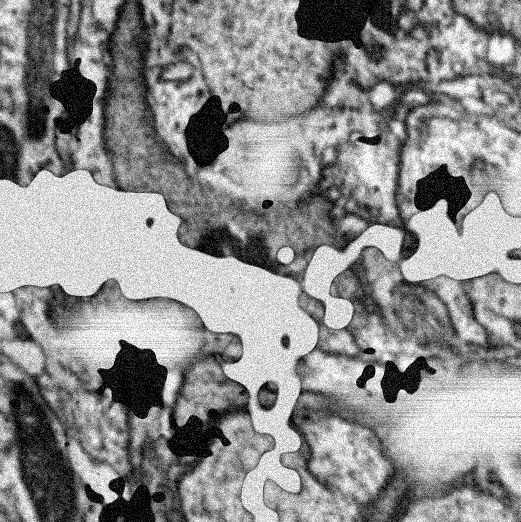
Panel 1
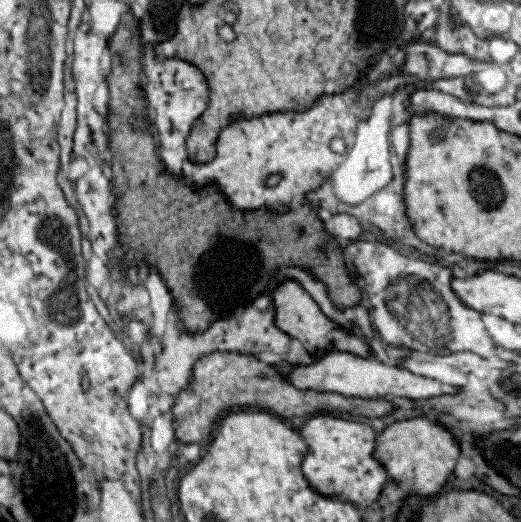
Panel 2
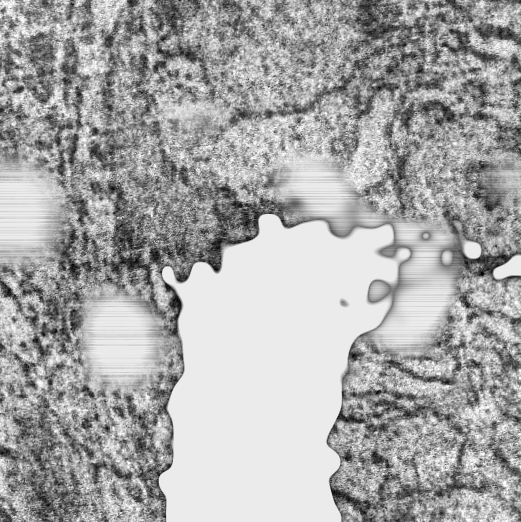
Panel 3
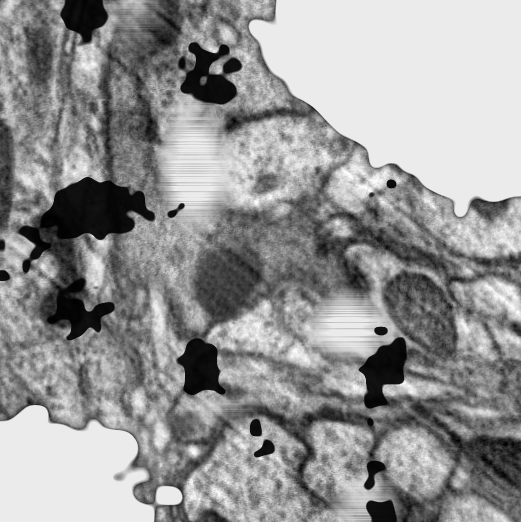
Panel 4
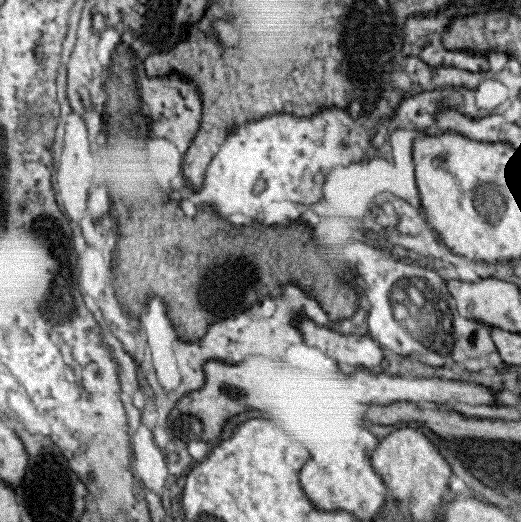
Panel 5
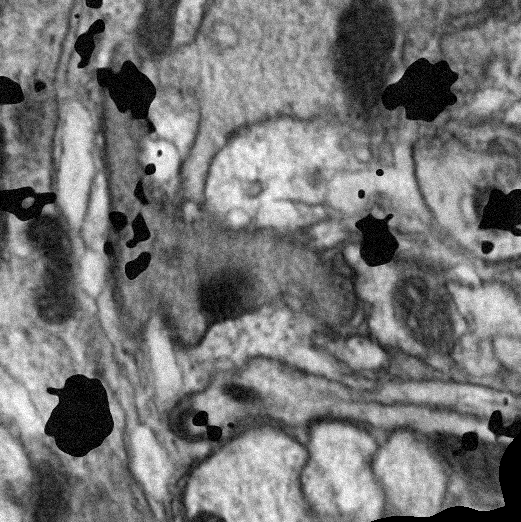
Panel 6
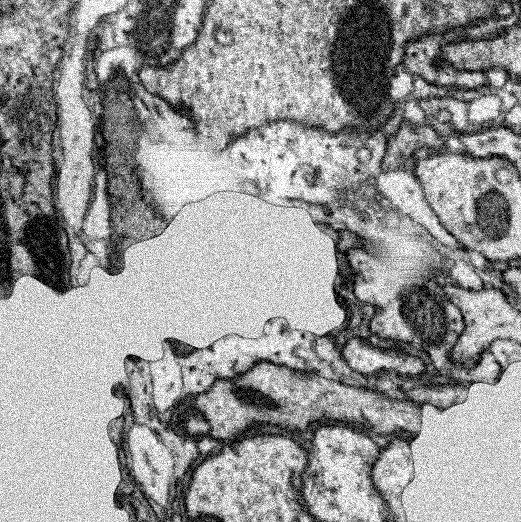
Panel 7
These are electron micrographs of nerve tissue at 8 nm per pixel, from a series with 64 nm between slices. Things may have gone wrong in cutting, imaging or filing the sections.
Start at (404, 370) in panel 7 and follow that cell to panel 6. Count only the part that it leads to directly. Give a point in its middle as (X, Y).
(360, 354)

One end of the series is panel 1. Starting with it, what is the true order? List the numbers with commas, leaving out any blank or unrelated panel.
1, 3, 2, 4, 5, 6, 7

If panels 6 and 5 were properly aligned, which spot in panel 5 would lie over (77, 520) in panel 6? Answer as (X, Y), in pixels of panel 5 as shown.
(77, 520)

